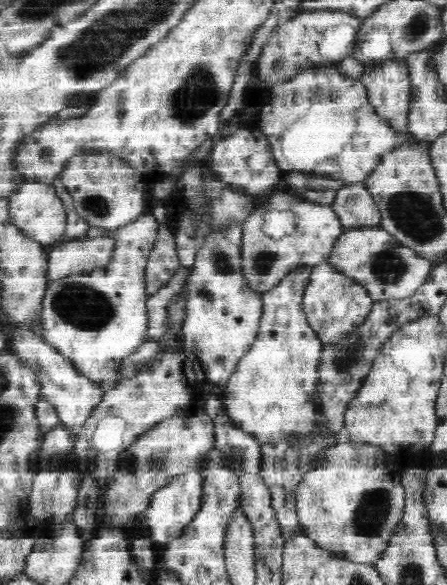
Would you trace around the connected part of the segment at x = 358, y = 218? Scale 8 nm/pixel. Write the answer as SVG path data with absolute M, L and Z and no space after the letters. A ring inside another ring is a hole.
M355 182L341 187L331 206L338 212L345 229L381 223L381 210L365 183Z

